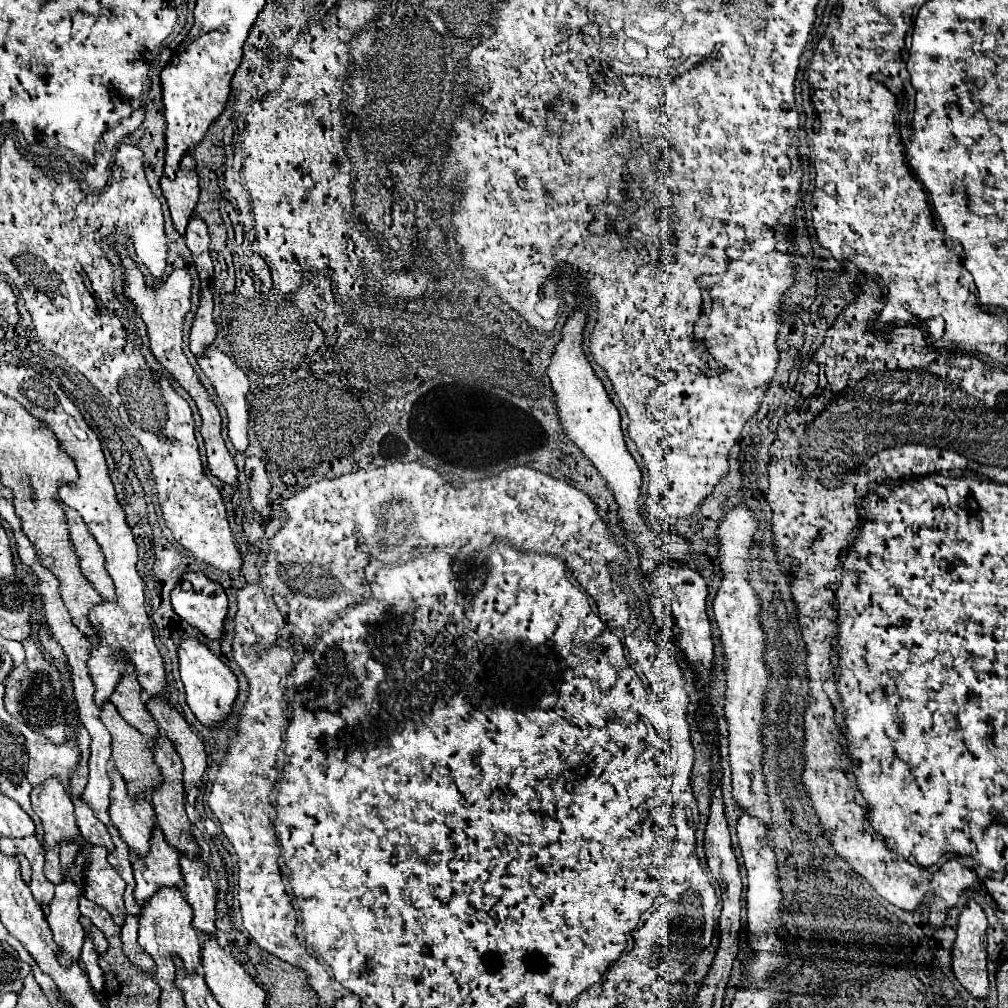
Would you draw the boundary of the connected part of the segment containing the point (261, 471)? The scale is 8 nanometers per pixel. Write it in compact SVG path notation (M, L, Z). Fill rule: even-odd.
M248 457L246 459L246 469L252 469L252 475L250 475L250 503L262 517L270 519L272 509L270 509L268 495L270 495L272 483L268 479L266 467L258 457Z

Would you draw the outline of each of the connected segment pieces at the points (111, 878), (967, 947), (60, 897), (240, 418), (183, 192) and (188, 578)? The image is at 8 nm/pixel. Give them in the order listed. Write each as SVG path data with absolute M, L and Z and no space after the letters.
M90 847L90 867L86 871L86 891L84 895L92 899L96 905L104 907L116 925L122 925L126 919L126 909L122 903L124 881L122 877L110 867L108 851L104 847Z
M968 899L958 917L956 941L954 941L954 949L952 949L952 969L954 969L956 979L962 983L962 987L966 987L974 997L982 997L982 999L988 997L986 927L988 927L988 919L986 919L984 909L974 899Z
M64 879L60 885L56 885L54 901L48 907L46 921L52 923L54 941L62 949L58 953L58 961L62 965L76 963L80 959L80 951L86 935L78 921L80 919L78 895L80 895L80 889L70 879Z
M210 347L206 359L198 359L198 365L202 367L204 375L210 379L212 387L216 389L218 399L222 401L226 413L228 413L228 435L236 447L238 453L244 453L250 445L248 437L248 425L250 425L250 411L248 411L248 393L250 393L250 377L246 371L242 371L230 357L226 357L220 349Z
M186 155L180 163L180 169L176 171L174 179L168 179L166 175L160 179L160 187L162 193L170 205L170 213L172 213L172 221L174 221L174 229L184 235L186 233L186 225L190 223L196 203L198 203L198 195L200 195L200 187L198 187L198 175L196 175L196 165L192 155Z
M186 573L182 577L182 583L172 591L172 607L184 621L188 621L192 627L196 627L206 639L218 641L224 637L224 621L228 615L228 597L218 583L206 579L200 573Z

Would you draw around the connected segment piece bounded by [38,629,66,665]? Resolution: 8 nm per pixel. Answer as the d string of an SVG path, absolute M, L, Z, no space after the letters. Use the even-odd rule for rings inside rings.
M42 629L42 631L40 631L38 641L40 641L40 645L42 645L42 649L44 649L46 653L50 653L56 661L62 661L62 663L66 665L66 655L62 653L60 645L58 645L54 639L50 639L50 637L48 637L48 631L46 631L46 629Z

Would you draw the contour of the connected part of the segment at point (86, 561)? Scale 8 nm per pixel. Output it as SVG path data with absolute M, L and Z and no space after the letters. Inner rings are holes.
M62 505L62 507L64 507L64 513L68 517L72 543L74 543L76 555L80 559L82 573L88 577L88 581L92 581L96 591L102 597L106 597L106 601L114 601L116 599L116 587L114 587L114 581L110 579L110 575L106 571L106 561L104 561L102 549L98 547L96 539L90 535L82 517L76 511L70 511L70 507L66 507L66 505Z

